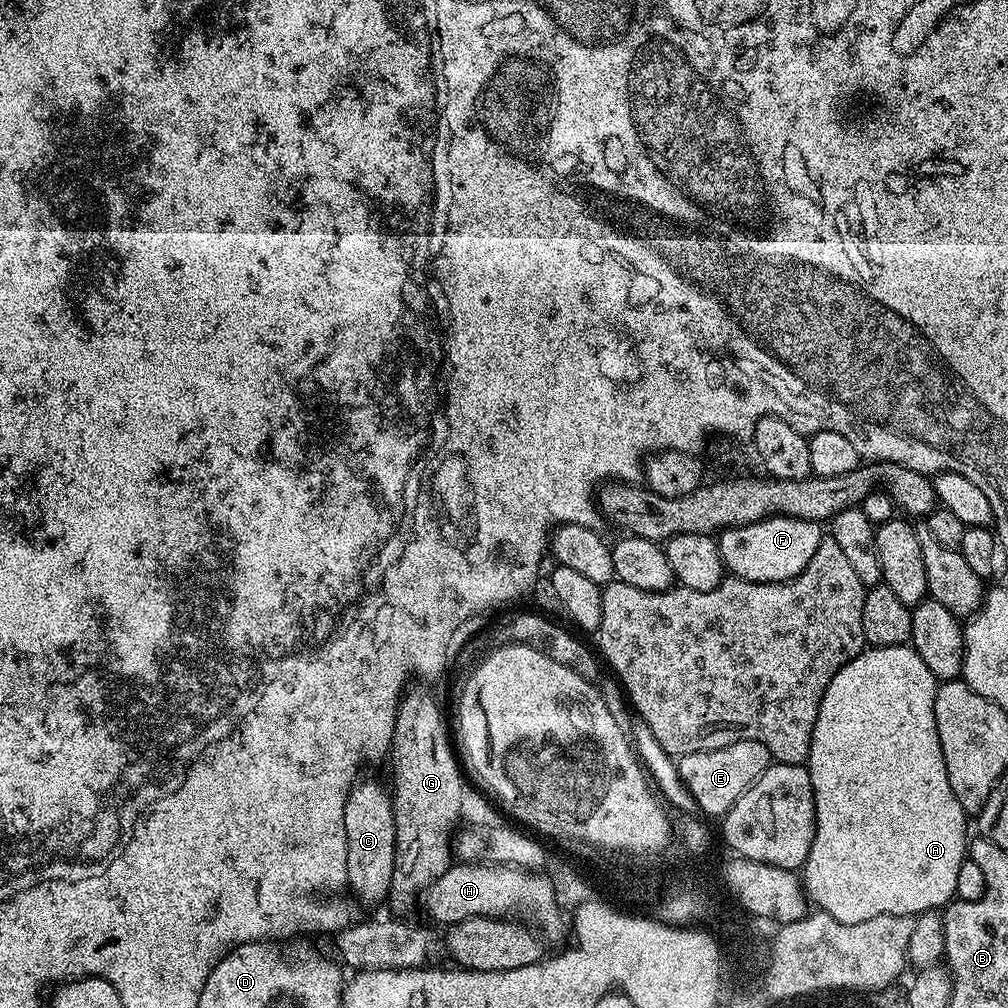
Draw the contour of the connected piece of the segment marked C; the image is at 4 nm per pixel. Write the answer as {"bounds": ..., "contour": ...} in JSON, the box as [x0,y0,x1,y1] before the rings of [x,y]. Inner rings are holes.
{"bounds":[344,780,396,904],"contour":[[[376,780],[353,784],[348,792],[344,821],[346,822],[347,887],[353,888],[368,904],[380,904],[389,899],[394,878],[396,857],[396,827],[392,793]]]}

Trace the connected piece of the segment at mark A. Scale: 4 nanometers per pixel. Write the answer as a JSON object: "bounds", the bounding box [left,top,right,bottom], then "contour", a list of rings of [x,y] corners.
{"bounds":[802,644,970,923],"contour":[[[902,644],[889,648],[869,647],[846,666],[842,666],[842,670],[834,674],[830,686],[826,686],[826,694],[822,698],[818,718],[814,722],[810,754],[806,761],[814,790],[816,833],[802,869],[802,887],[809,901],[819,911],[832,915],[842,923],[865,922],[866,919],[879,915],[917,917],[921,912],[943,909],[956,895],[958,866],[962,866],[966,859],[970,835],[968,836],[968,828],[964,825],[964,807],[958,802],[954,790],[950,790],[950,778],[946,774],[946,762],[942,758],[942,746],[938,742],[938,730],[934,722],[934,698],[937,687],[937,678],[930,674],[930,670],[926,670],[926,662],[918,658],[913,648]]]}

